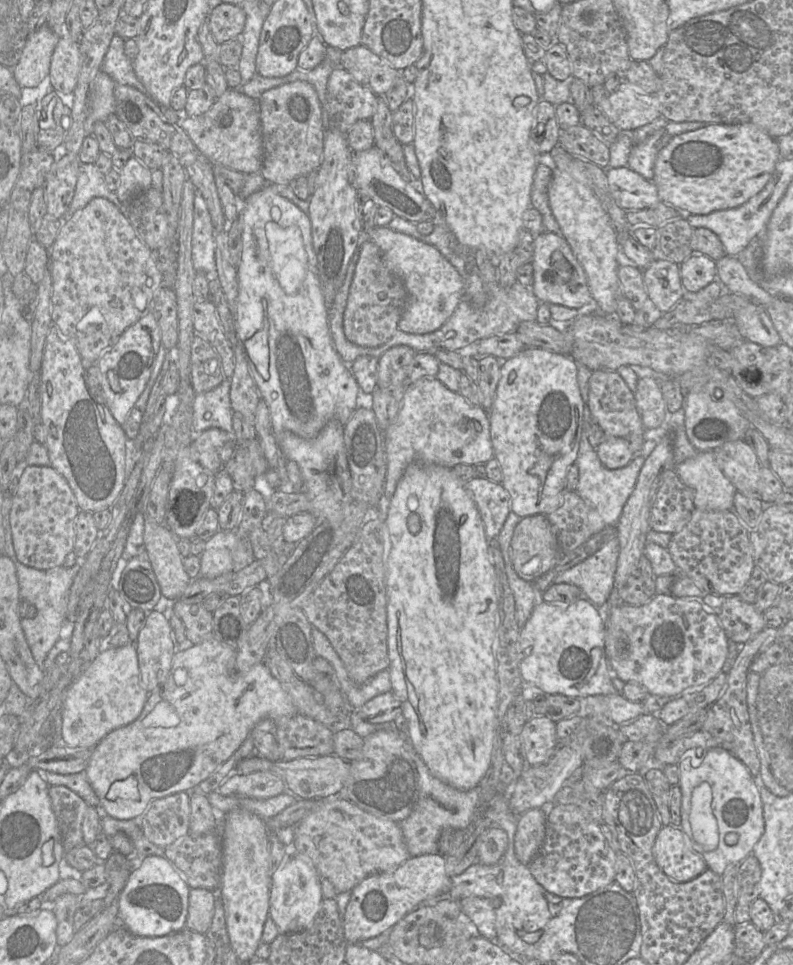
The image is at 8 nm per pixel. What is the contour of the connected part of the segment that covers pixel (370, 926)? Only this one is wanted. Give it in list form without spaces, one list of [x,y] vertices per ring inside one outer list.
[[[440,853],[409,857],[395,869],[372,874],[352,890],[343,916],[344,936],[348,943],[359,944],[380,935],[404,916],[421,905],[436,905],[440,895],[451,887],[451,878],[445,870],[445,857]]]

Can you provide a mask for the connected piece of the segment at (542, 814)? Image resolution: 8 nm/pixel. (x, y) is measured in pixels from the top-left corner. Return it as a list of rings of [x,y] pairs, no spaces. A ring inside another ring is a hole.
[[[533,808],[518,817],[514,837],[515,856],[529,865],[540,851],[546,836],[547,808]]]

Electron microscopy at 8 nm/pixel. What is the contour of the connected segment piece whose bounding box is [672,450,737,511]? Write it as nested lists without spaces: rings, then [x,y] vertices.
[[[712,450],[698,452],[672,468],[693,493],[695,508],[733,509],[736,488],[720,469]]]

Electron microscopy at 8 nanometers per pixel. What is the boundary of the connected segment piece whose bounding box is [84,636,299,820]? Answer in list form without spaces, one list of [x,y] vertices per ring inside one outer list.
[[[214,636],[200,644],[194,645],[188,650],[176,652],[173,656],[166,682],[160,689],[149,693],[140,716],[132,723],[111,731],[94,746],[91,758],[84,772],[99,798],[100,809],[103,814],[118,820],[139,820],[150,803],[155,799],[178,792],[192,792],[192,790],[196,789],[201,781],[210,776],[234,754],[261,719],[270,718],[276,724],[281,724],[292,716],[299,714],[292,700],[280,682],[271,674],[264,661],[255,664],[244,673],[237,672],[235,668],[236,652],[237,650],[219,642]]]

